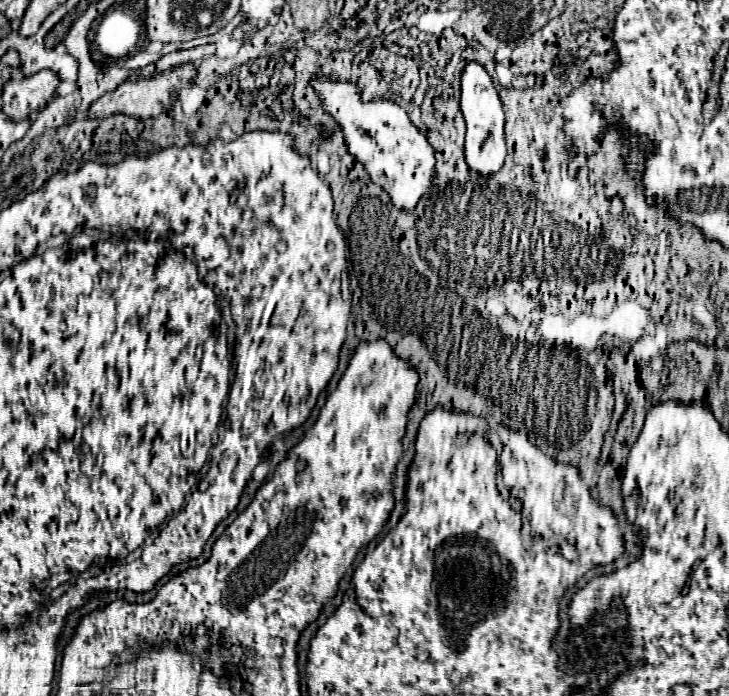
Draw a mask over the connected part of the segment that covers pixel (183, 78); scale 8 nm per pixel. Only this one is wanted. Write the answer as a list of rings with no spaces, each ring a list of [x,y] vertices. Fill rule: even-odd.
[[[192,63],[186,65],[178,65],[174,69],[168,69],[152,79],[138,79],[138,81],[124,81],[122,85],[118,85],[114,91],[102,95],[98,101],[94,101],[90,105],[88,117],[90,119],[104,119],[110,117],[114,113],[122,113],[122,115],[132,115],[138,119],[148,119],[148,117],[156,117],[162,109],[170,107],[172,101],[178,97],[180,89],[190,85],[192,79],[196,77],[196,69]]]

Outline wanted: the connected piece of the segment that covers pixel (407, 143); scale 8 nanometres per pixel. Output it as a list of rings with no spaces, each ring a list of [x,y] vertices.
[[[316,75],[310,79],[310,87],[320,97],[324,111],[340,125],[348,153],[366,167],[370,179],[390,195],[396,207],[414,209],[418,199],[426,195],[432,185],[434,151],[430,143],[426,143],[426,137],[412,127],[408,113],[388,99],[362,101],[362,89],[352,81]]]

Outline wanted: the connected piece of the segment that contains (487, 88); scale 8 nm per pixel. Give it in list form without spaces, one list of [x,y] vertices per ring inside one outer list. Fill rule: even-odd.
[[[470,61],[462,69],[460,77],[460,109],[466,119],[466,125],[472,125],[472,133],[466,133],[466,145],[464,155],[470,169],[474,169],[480,175],[492,175],[496,173],[506,157],[506,143],[504,143],[504,109],[500,95],[494,87],[492,77],[488,71],[478,63]]]

